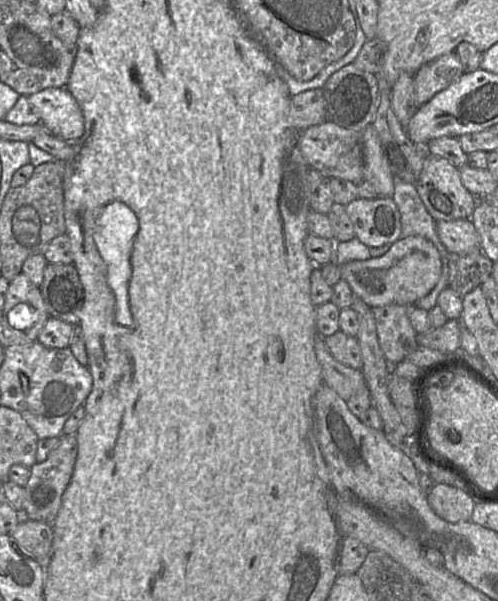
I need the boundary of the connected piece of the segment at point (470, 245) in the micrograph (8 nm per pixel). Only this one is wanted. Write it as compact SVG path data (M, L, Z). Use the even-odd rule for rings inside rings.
M470 219L436 221L440 242L449 253L469 253L480 250L480 236Z

